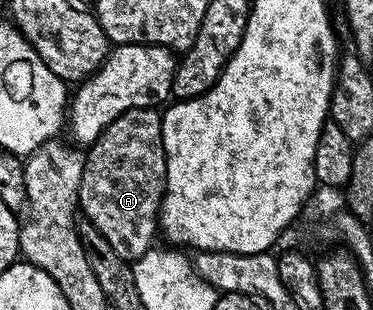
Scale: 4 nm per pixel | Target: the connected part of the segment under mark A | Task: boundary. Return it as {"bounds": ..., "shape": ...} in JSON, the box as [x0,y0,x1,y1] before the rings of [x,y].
{"bounds":[78,108,166,262],"shape":[[[135,108],[114,118],[114,122],[110,122],[110,126],[106,126],[103,134],[87,149],[78,204],[83,215],[102,234],[102,238],[114,246],[114,251],[124,260],[135,262],[153,247],[155,240],[152,239],[158,236],[158,217],[165,186],[166,154],[162,142],[161,113],[154,108]]]}

